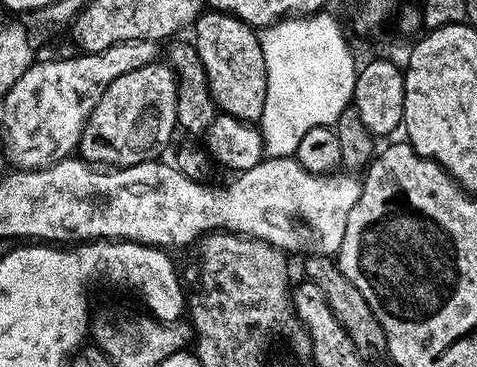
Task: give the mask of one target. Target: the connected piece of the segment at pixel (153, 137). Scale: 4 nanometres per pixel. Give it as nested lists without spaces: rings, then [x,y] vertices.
[[[157,59],[146,67],[126,71],[102,91],[102,99],[90,111],[80,136],[79,156],[90,165],[113,169],[157,160],[160,152],[173,144],[177,111],[176,73],[171,65]]]

